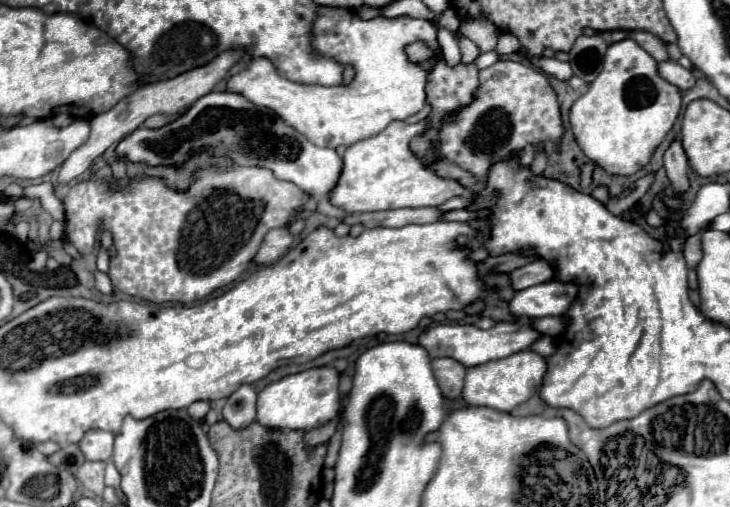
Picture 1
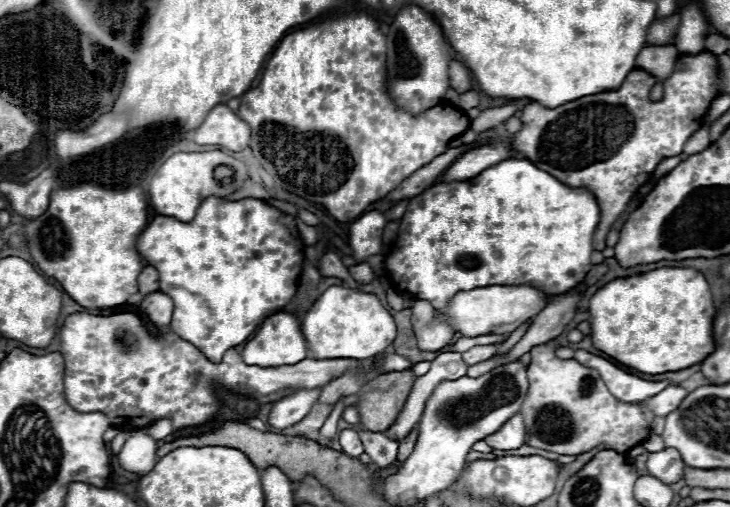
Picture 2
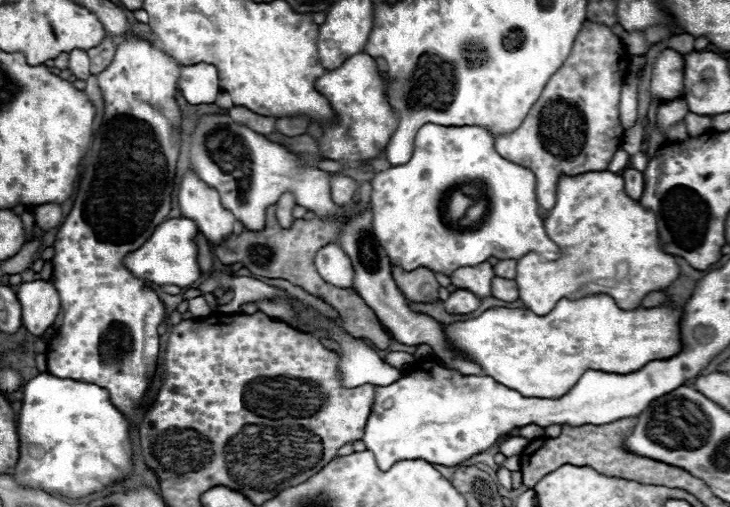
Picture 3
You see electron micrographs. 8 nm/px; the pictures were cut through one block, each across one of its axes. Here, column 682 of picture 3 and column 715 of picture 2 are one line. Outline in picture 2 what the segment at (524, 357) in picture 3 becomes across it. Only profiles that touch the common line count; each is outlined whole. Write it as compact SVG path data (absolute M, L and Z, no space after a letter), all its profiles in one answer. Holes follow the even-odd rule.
M656 268L610 280L590 298L594 348L644 374L684 370L714 352L714 302L704 276L694 268Z

